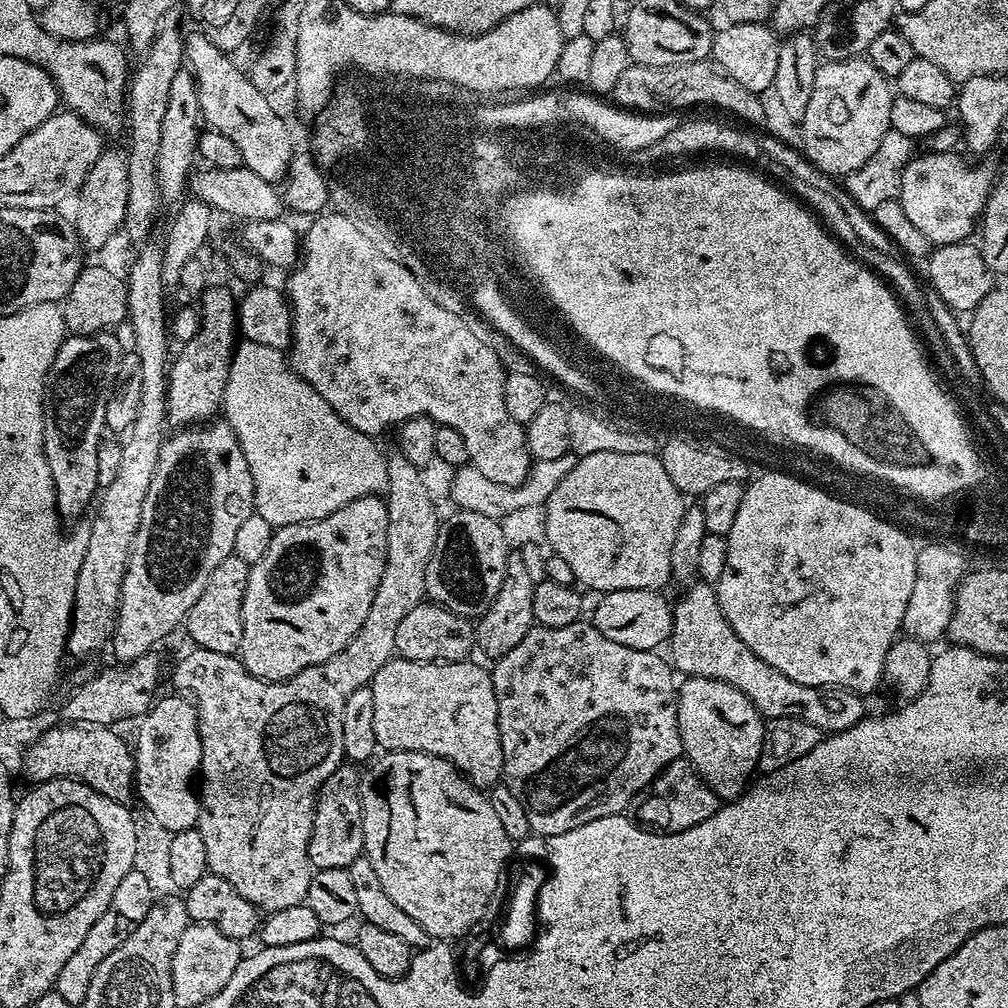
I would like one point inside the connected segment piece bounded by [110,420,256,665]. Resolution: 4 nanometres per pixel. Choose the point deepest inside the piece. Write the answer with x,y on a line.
202,490

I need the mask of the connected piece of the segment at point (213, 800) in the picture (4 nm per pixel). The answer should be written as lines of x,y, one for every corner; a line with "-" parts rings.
393,454
387,457
388,462
388,486
386,489
386,503
388,506
388,533
386,534
386,566
382,570
382,582
378,582
378,590
374,594
374,606
370,606
370,614
366,614
366,622
362,622
362,630
354,634
354,638
334,658
326,658
326,662
310,666
298,674
294,674
288,680
263,680
254,674
250,674
244,669
235,655
227,656
218,654
214,650
193,647
192,652
188,652
176,664
176,669
172,672
172,680
176,683
175,691
180,694
190,694
194,701
197,716
197,730
200,732
201,740
201,762
199,768
198,797
200,804
200,816
198,830
202,834
202,842
206,846
206,862
211,875
221,876
246,902
250,902
261,913
267,914
286,910
286,906
294,906
307,901
308,887
313,869
308,863
308,847
310,846
310,834
312,833
312,823
316,813
316,794
319,792
322,782
334,774
334,770
339,764
345,763
344,747
342,746
342,713
346,707
346,698
354,694
354,690
371,685
374,674
386,666
386,662
393,659
396,647
394,646
394,630
402,623
402,618
414,610
425,599
428,587
426,586
426,570
430,558
434,554
434,542
438,542
438,530
442,520
436,517
436,504
432,501
432,496
428,493
428,484
424,481
425,473
412,465
406,457

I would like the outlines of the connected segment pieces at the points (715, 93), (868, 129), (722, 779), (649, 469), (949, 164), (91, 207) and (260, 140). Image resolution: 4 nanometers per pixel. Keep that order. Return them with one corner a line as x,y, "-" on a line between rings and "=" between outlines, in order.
711,59
695,60
694,62
682,62
655,68
645,64
629,63
626,70
622,70
618,77
618,83
610,93
611,103
621,109
628,109
630,112
647,114
674,114
683,108
700,108
705,104
708,108
721,108
729,112
737,121
748,124
760,124
764,120
764,104
759,95
740,82
734,82
717,68
=
832,58
829,64
821,63
814,78
814,91
810,93
810,106
802,121
804,127
804,146
802,152
826,175
845,178
858,171
881,145
882,138
892,127
890,106
894,99
894,88
889,77
884,76
866,58
=
689,676
679,685
676,713
678,730
684,743
683,755
686,760
688,756
693,764
689,765
721,801
735,800
741,796
749,783
748,775
757,771
764,737
765,721
750,698
726,682
=
614,452
592,453
589,456
581,456
577,464
562,482
558,483
557,489
550,494
545,512
545,534
547,547
555,555
562,557
574,570
577,581
588,588
593,588
596,594
605,592
617,592
618,590
638,590
639,588
663,589
664,583
672,580
672,567
670,566
670,550
674,550
674,534
678,531
678,522
682,522
682,514
686,507
686,500
682,493
670,482
666,474
666,466
662,466
659,455
656,454
618,454
=
956,150
925,153
911,159
900,175
898,199
902,210
906,210
910,222
926,234
933,246
967,241
984,215
988,195
992,193
994,171
988,164
967,164
=
105,147
77,193
76,214
73,214
72,221
85,249
98,250
104,247
124,225
130,190
127,156
123,147
=
203,31
192,32
183,37
184,39
184,60
187,67
191,69
196,77
196,89
198,90
198,102
200,103
200,115
203,123
209,129
218,134
226,134
234,146
238,146
238,152
243,167
254,170
258,178
266,178
268,184
276,184
283,181
288,175
288,166
292,163
292,136
288,133
289,125
274,114
273,108
269,107
266,98
261,91
254,86
251,75
244,72
232,61
233,57
229,53
223,52

